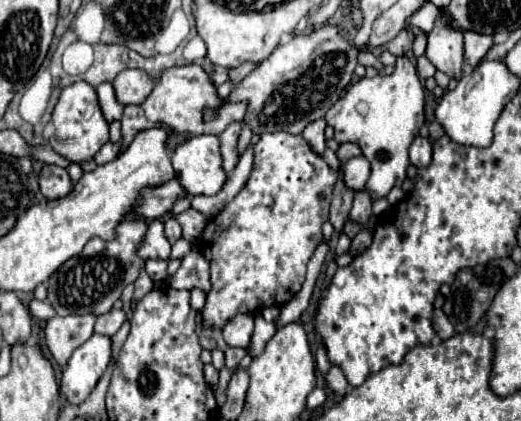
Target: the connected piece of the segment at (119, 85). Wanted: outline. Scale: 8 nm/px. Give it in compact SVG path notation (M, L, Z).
M124 69L116 79L114 79L114 91L118 97L118 103L122 105L134 105L142 103L150 91L154 89L154 79L140 69Z

